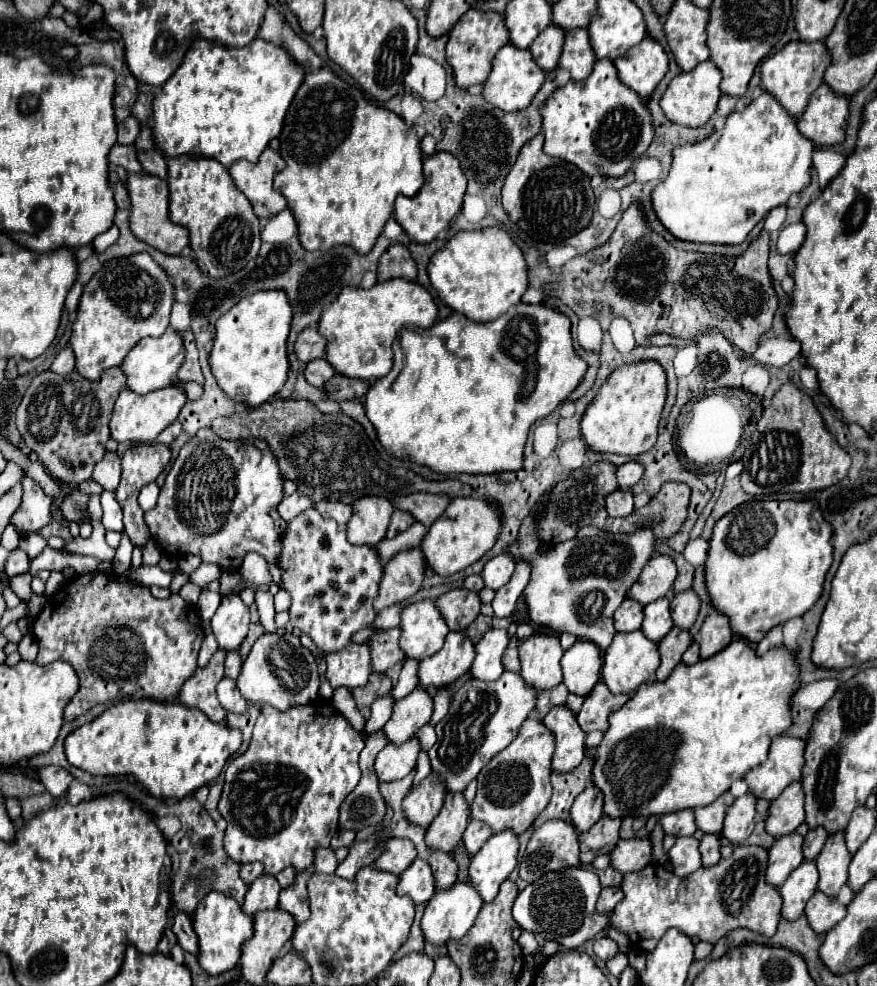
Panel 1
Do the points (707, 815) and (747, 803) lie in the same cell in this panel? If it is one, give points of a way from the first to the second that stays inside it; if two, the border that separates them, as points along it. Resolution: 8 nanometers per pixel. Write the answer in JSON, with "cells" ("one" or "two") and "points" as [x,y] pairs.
{"cells":"two","points":[[721,833],[727,809],[734,803],[735,799]]}

